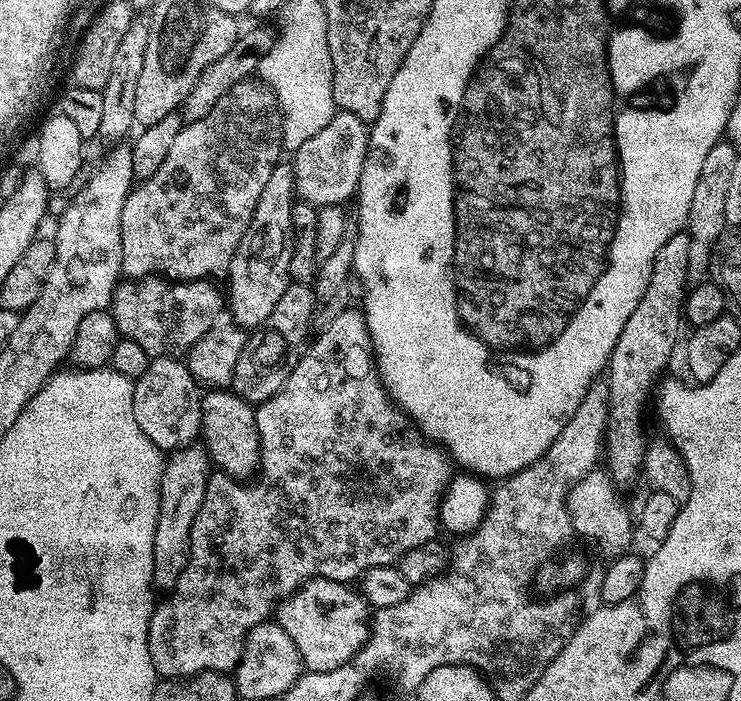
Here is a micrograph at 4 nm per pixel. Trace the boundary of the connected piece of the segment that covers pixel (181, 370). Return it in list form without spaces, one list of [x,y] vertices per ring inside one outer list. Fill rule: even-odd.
[[[158,356],[149,359],[146,374],[132,386],[134,418],[142,426],[142,434],[154,442],[161,453],[171,454],[189,447],[192,439],[200,436],[202,410],[200,409],[201,385],[190,374],[187,363],[175,356]]]

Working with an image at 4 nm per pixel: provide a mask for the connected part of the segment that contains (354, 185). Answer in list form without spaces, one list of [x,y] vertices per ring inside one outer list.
[[[337,111],[336,116],[334,118],[330,118],[330,122],[326,122],[326,126],[322,126],[322,130],[318,130],[318,134],[314,134],[314,138],[310,138],[306,142],[302,142],[302,146],[294,153],[294,159],[291,161],[292,165],[292,173],[296,178],[296,194],[299,199],[305,200],[306,202],[310,202],[311,204],[315,204],[317,206],[323,205],[347,205],[347,200],[357,195],[359,186],[360,186],[360,175],[362,174],[362,170],[364,169],[364,159],[366,158],[366,154],[368,153],[368,133],[370,131],[369,125],[365,123],[363,120],[359,120],[358,118],[354,118],[354,114],[350,114],[349,112],[341,112]]]

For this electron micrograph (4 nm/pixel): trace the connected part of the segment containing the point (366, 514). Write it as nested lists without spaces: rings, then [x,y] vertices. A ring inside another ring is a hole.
[[[349,306],[342,314],[331,317],[327,321],[328,325],[321,330],[320,337],[318,337],[318,332],[315,339],[309,343],[308,351],[294,366],[282,390],[278,390],[278,394],[274,394],[270,399],[255,405],[256,425],[260,435],[260,463],[258,465],[260,480],[253,479],[251,482],[245,482],[235,476],[227,476],[219,470],[209,475],[206,498],[202,498],[202,510],[198,510],[198,518],[194,518],[194,526],[190,530],[190,554],[186,562],[186,570],[182,570],[172,591],[161,599],[164,601],[161,604],[159,601],[153,607],[152,617],[148,623],[150,658],[161,677],[183,678],[197,676],[203,672],[231,673],[242,658],[246,634],[250,634],[254,626],[265,623],[275,613],[278,605],[288,596],[294,595],[307,580],[326,578],[341,582],[356,582],[371,568],[387,564],[395,565],[407,552],[414,550],[414,546],[422,546],[426,542],[437,539],[436,528],[438,532],[441,527],[440,502],[444,496],[444,489],[447,488],[449,480],[454,475],[453,461],[443,447],[437,446],[424,435],[415,421],[389,395],[380,369],[376,367],[376,358],[371,349],[372,336],[368,333],[365,313],[359,307],[356,308]],[[355,468],[361,468],[365,478],[373,480],[372,492],[352,492],[352,484],[344,480],[344,475],[354,471]]]

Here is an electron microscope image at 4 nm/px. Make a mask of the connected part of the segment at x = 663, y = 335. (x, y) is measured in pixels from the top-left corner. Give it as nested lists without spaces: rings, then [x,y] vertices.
[[[681,230],[658,250],[650,270],[650,282],[646,282],[646,294],[642,294],[642,302],[638,302],[634,314],[630,314],[626,326],[622,326],[622,334],[608,360],[606,460],[608,456],[607,467],[620,482],[630,479],[635,472],[637,475],[644,466],[644,402],[648,391],[649,396],[653,391],[660,371],[667,366],[672,356],[672,347],[676,344],[676,335],[680,332],[684,297],[690,284],[689,262],[690,238],[687,231]]]

